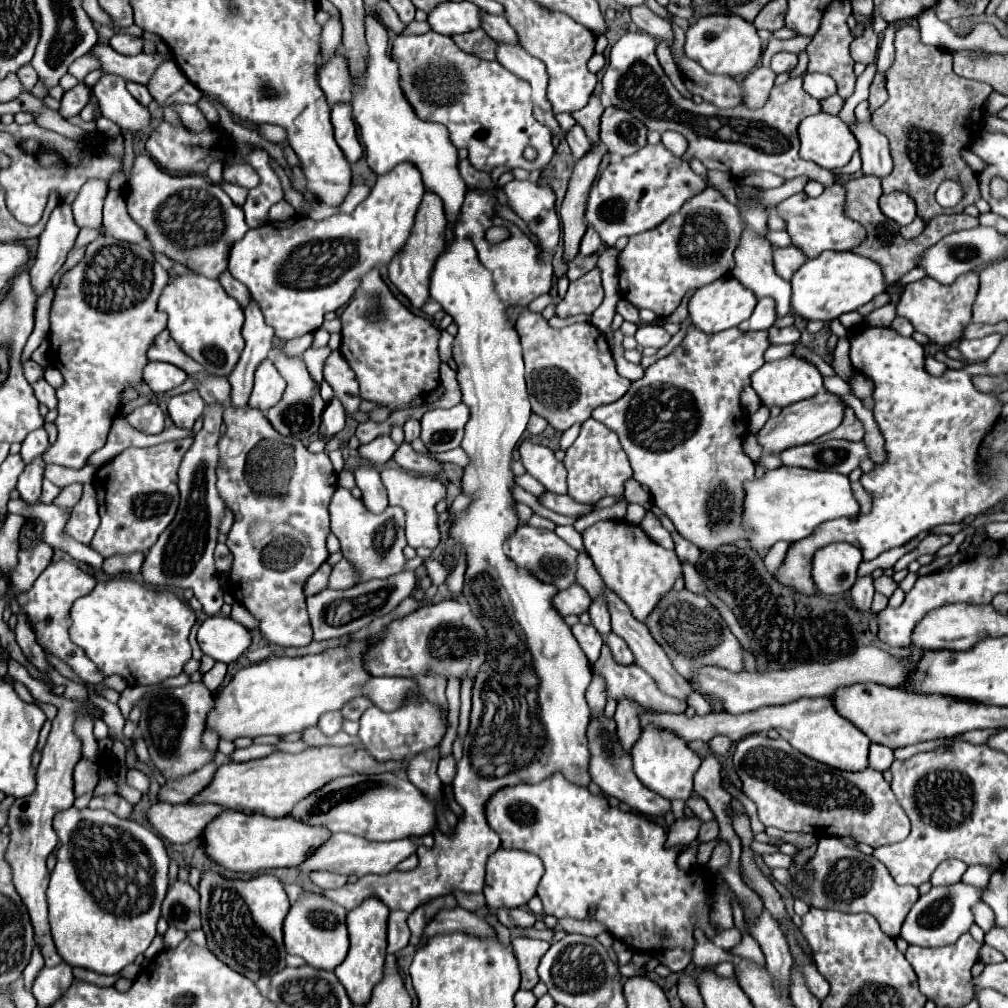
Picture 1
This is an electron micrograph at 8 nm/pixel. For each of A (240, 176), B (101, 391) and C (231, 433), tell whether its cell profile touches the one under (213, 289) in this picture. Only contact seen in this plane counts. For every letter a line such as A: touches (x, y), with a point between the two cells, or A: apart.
A: apart
B: touches (158, 301)
C: touches (214, 374)

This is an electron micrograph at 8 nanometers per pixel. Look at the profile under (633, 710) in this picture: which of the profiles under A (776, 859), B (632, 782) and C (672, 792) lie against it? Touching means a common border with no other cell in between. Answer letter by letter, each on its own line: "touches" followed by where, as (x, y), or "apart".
A: apart
B: touches (618, 737)
C: touches (637, 739)

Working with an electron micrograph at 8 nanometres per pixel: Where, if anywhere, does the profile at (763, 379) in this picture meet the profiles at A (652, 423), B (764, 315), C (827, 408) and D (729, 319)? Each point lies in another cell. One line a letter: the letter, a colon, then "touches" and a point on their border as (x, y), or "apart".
A: touches (753, 372)
B: apart
C: touches (803, 399)
D: apart

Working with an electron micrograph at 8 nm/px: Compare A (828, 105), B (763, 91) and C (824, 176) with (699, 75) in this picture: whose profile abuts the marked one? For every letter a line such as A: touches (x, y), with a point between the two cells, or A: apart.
A: apart
B: touches (742, 90)
C: touches (720, 107)

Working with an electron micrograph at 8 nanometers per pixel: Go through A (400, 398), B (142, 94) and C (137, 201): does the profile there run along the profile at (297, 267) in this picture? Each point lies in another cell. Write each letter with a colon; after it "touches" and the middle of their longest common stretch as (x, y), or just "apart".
A: touches (356, 289)
B: apart
C: touches (232, 247)

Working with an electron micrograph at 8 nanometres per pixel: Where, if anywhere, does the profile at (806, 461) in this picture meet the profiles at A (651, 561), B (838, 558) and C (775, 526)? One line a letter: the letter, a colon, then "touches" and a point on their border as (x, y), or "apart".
A: apart
B: apart
C: touches (815, 469)

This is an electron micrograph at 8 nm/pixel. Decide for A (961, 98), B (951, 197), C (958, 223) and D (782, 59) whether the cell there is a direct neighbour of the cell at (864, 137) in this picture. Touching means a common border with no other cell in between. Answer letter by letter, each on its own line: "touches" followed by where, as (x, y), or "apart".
A: touches (888, 147)
B: apart
C: touches (872, 175)
D: apart

